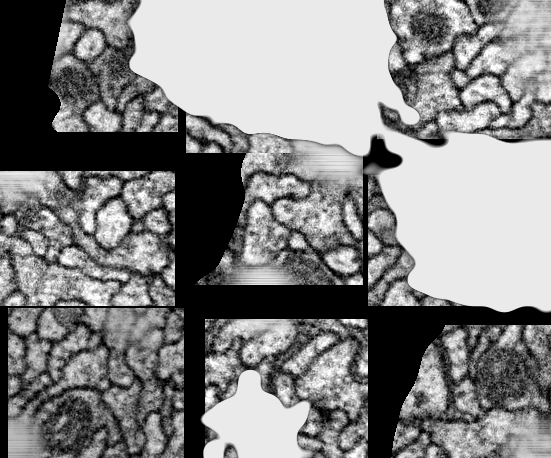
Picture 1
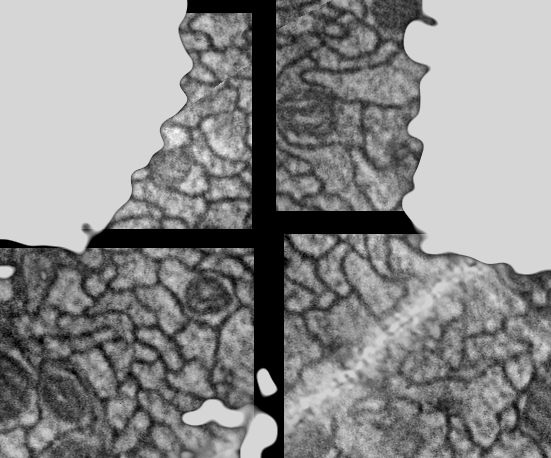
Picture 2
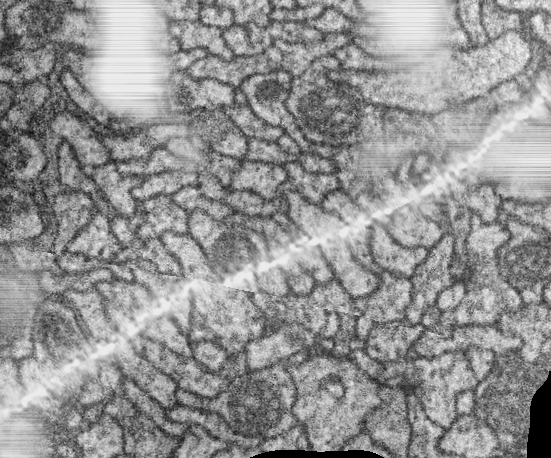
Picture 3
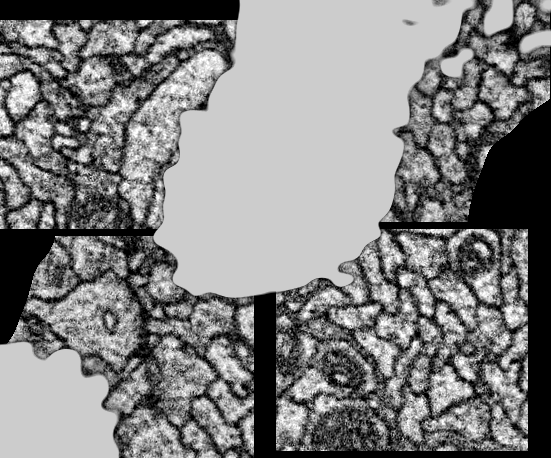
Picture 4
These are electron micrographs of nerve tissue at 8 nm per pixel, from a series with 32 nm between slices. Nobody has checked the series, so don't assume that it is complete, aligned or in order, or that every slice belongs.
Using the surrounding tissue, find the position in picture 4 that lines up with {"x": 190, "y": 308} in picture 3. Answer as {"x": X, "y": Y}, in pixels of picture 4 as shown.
{"x": 420, "y": 235}

